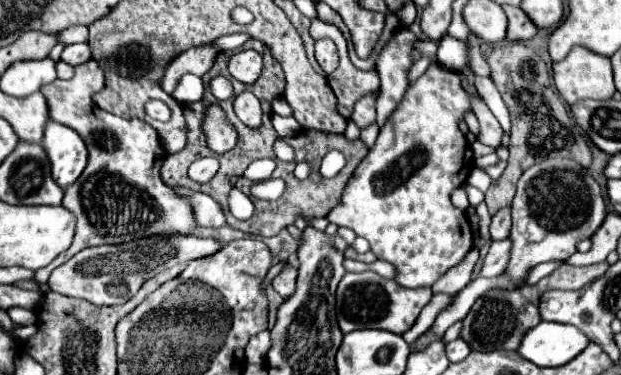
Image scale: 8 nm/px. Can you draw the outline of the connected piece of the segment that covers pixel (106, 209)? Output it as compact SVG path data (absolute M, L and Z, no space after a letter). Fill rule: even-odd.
M87 61L75 67L75 77L69 81L57 79L41 91L51 105L51 119L71 125L87 141L89 163L81 177L67 187L63 207L77 215L77 233L71 249L55 257L47 267L37 271L37 281L45 283L51 271L75 253L87 247L105 243L127 243L151 235L193 235L199 227L193 217L191 203L167 187L161 179L161 165L167 157L159 135L151 125L139 119L121 119L97 107L93 95L105 87L105 73L97 61Z

